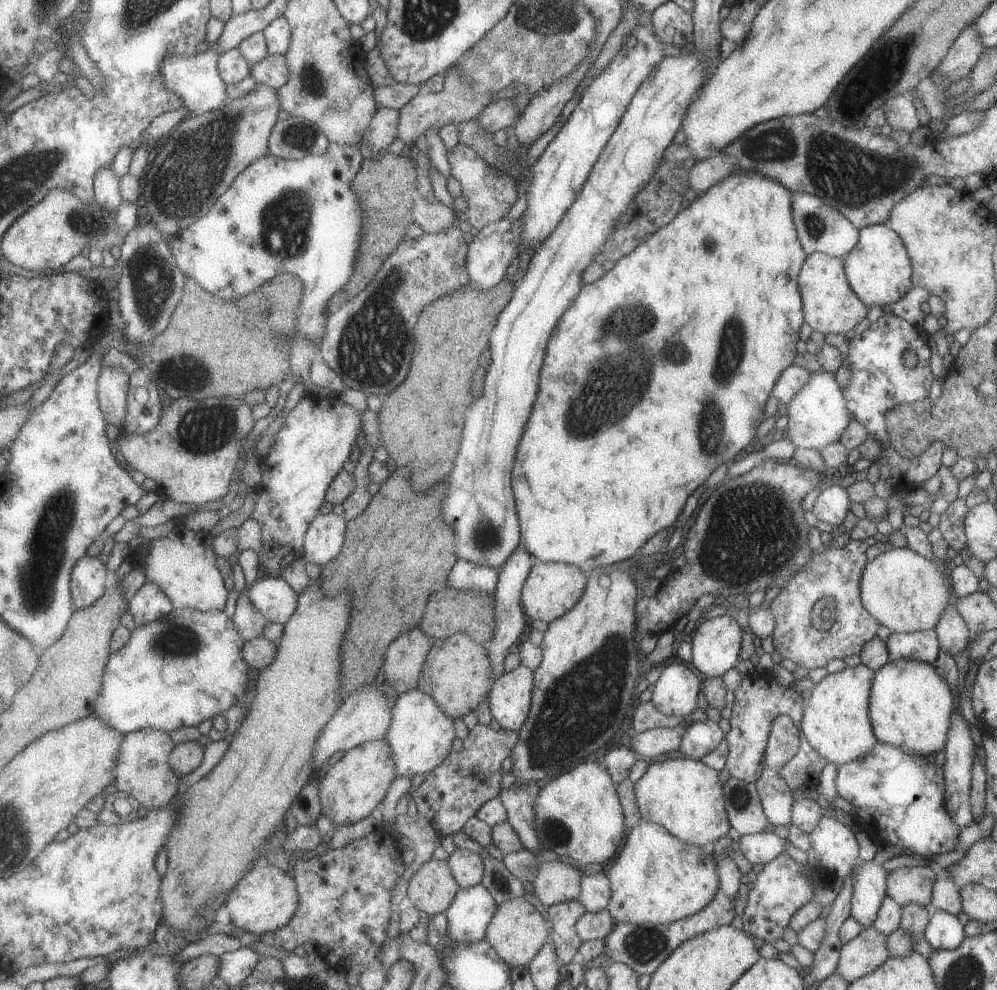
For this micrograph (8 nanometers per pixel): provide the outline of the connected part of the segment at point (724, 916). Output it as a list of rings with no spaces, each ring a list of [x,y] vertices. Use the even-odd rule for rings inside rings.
[[[730,857],[716,859],[716,872],[718,872],[718,892],[714,900],[696,914],[687,919],[680,919],[671,923],[615,923],[614,930],[605,938],[606,952],[614,963],[620,962],[630,966],[636,974],[653,974],[658,967],[680,946],[691,938],[696,938],[716,926],[730,926],[735,916],[734,902],[738,897],[740,888],[740,873],[738,865]]]

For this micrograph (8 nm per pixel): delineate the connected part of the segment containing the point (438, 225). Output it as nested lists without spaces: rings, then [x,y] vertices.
[[[420,196],[414,206],[416,206],[414,208],[416,210],[416,221],[420,226],[423,226],[426,233],[448,232],[458,222],[456,212],[443,202],[426,200],[423,196]]]

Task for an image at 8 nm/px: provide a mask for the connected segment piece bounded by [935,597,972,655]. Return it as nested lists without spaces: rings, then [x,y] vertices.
[[[955,597],[950,602],[948,610],[942,612],[935,631],[939,638],[940,648],[946,650],[948,654],[960,654],[962,650],[968,648],[972,633],[956,608]]]

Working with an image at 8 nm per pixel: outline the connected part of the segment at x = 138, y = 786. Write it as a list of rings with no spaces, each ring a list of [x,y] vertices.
[[[148,728],[128,734],[118,758],[115,785],[123,793],[137,799],[149,812],[168,808],[182,792],[181,777],[170,762],[176,748],[178,744],[172,732]]]

